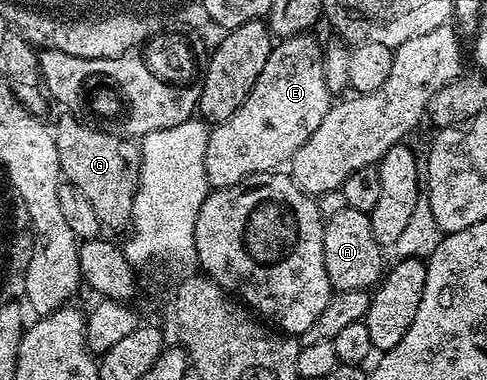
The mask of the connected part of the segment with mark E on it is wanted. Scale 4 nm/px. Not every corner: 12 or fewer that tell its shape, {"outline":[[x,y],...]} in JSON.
{"outline":[[279,39],[210,128],[212,188],[290,164],[333,96],[323,48]]}

